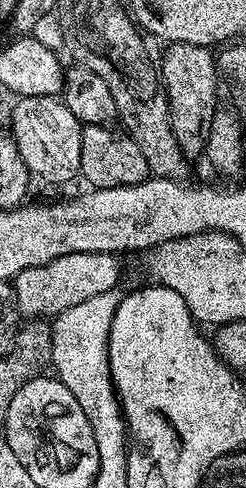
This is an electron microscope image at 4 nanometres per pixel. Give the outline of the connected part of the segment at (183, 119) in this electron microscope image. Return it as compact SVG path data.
M170 43L163 48L160 76L164 78L164 92L168 94L168 112L172 118L174 137L185 155L205 154L206 128L216 119L217 56L209 48L189 43Z

